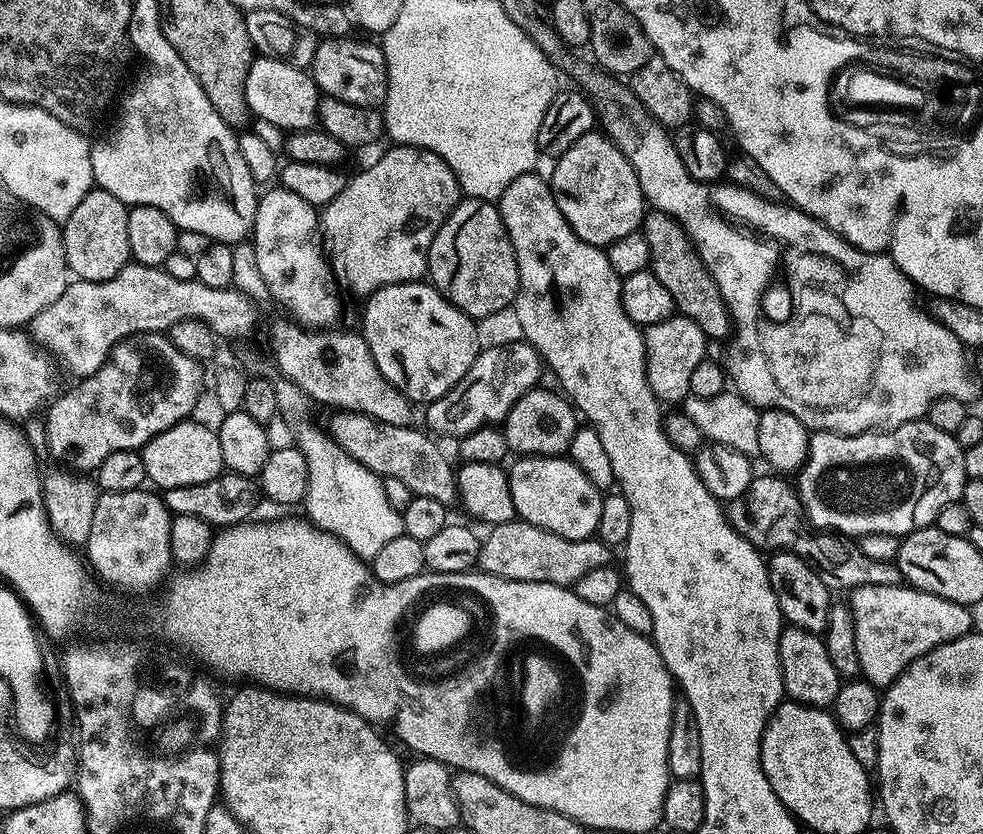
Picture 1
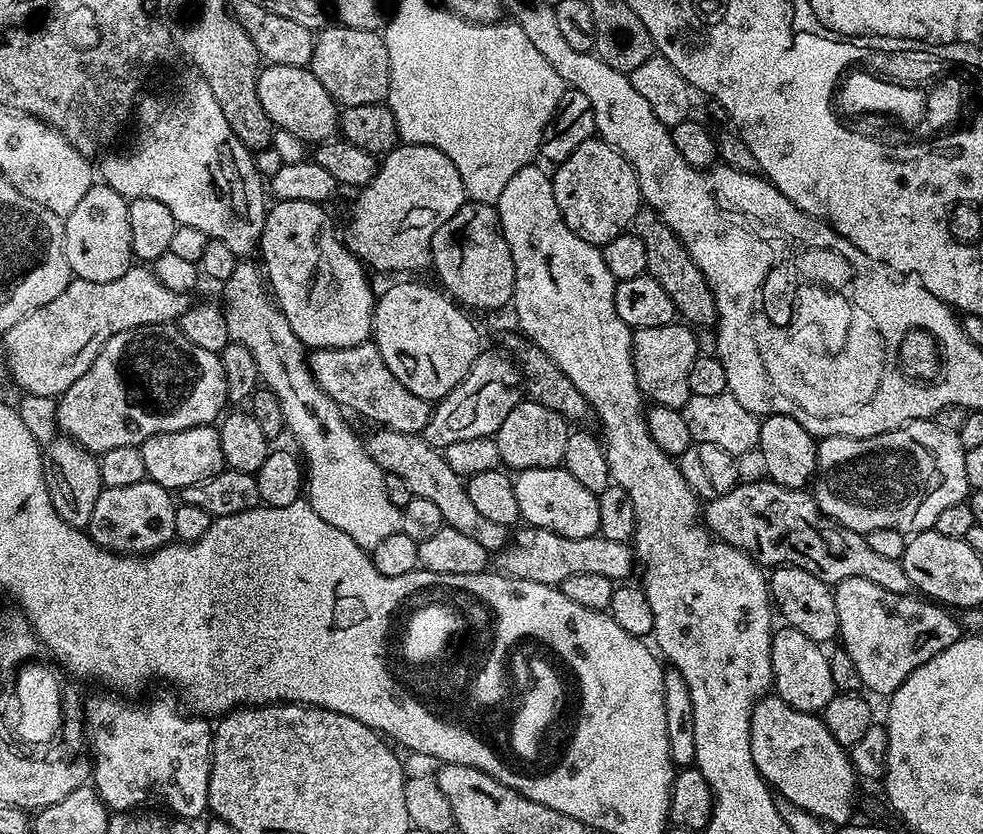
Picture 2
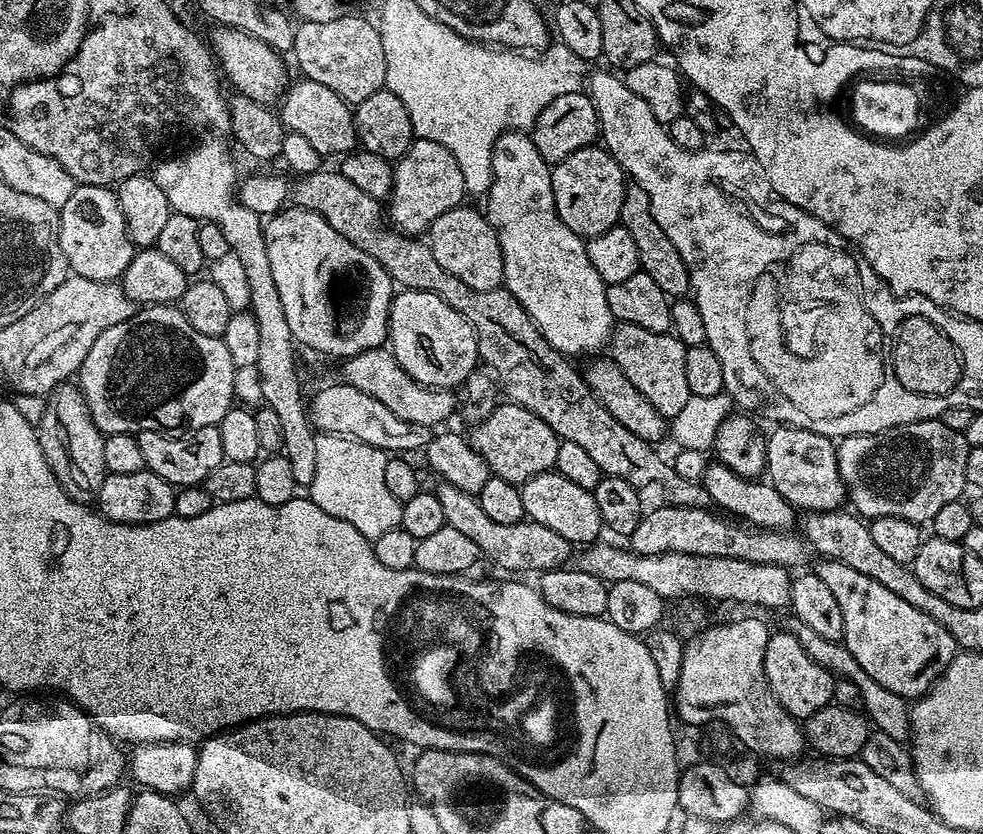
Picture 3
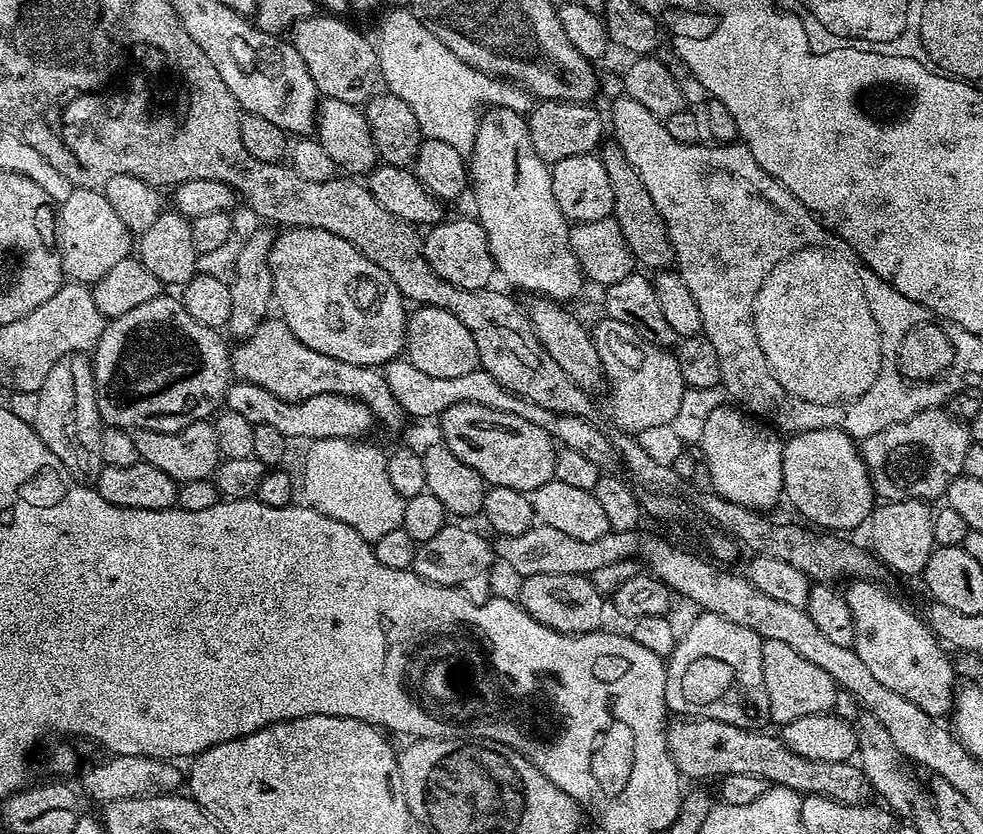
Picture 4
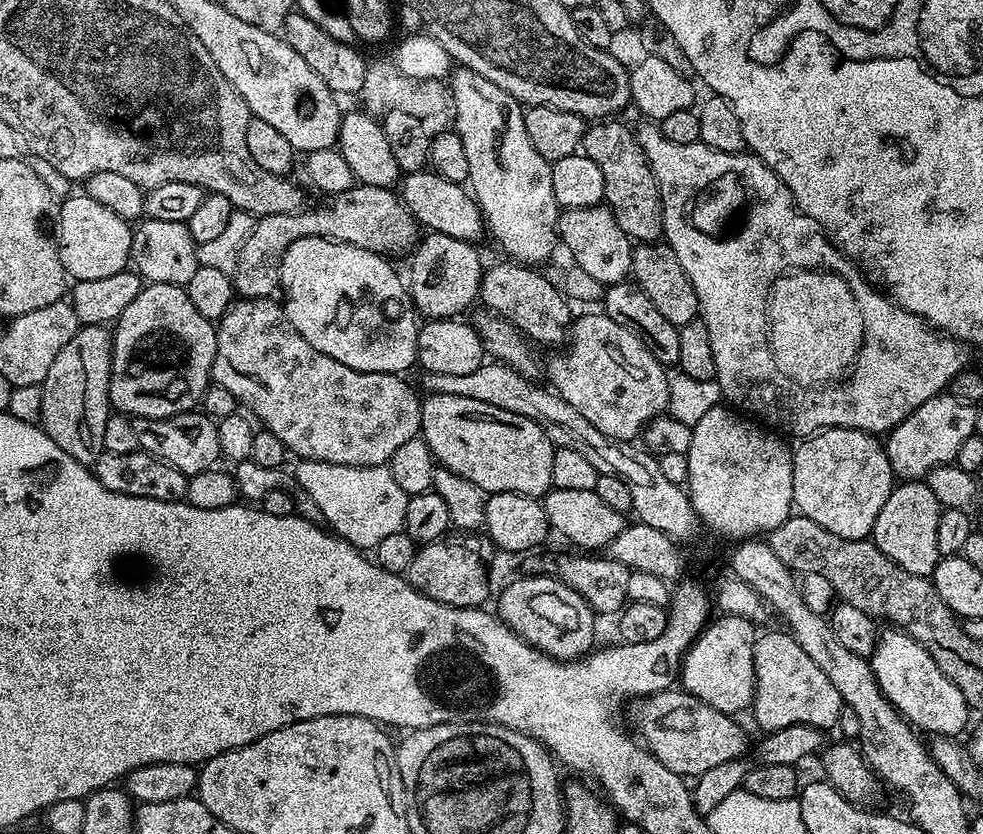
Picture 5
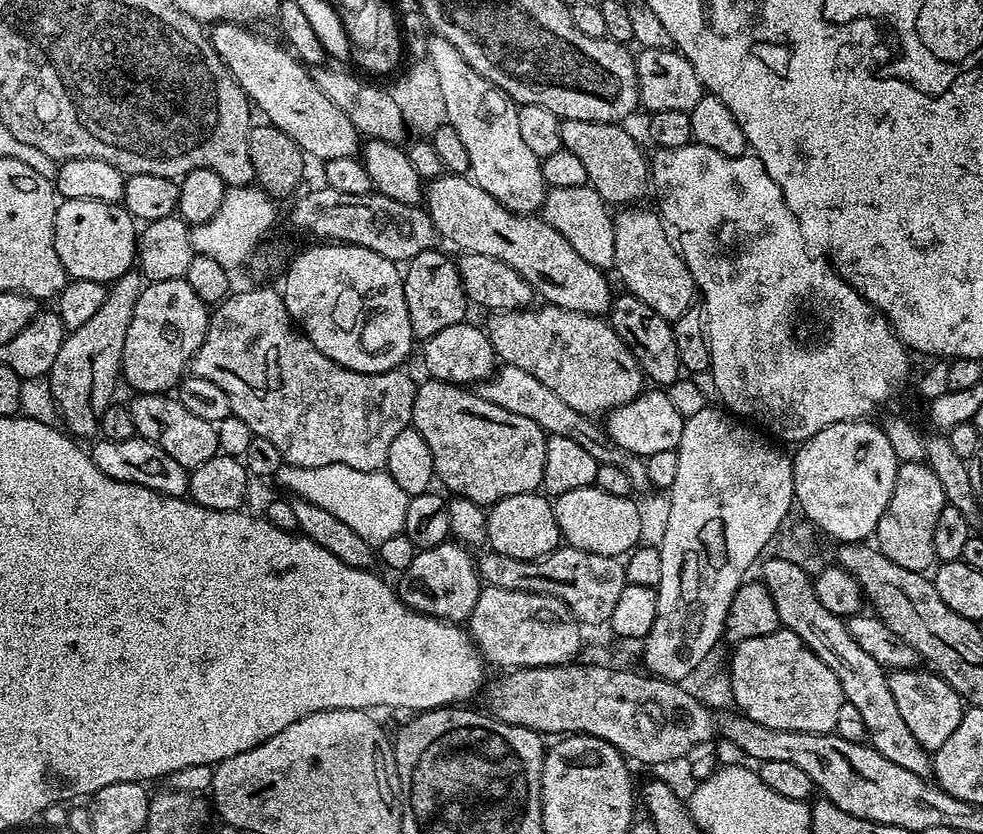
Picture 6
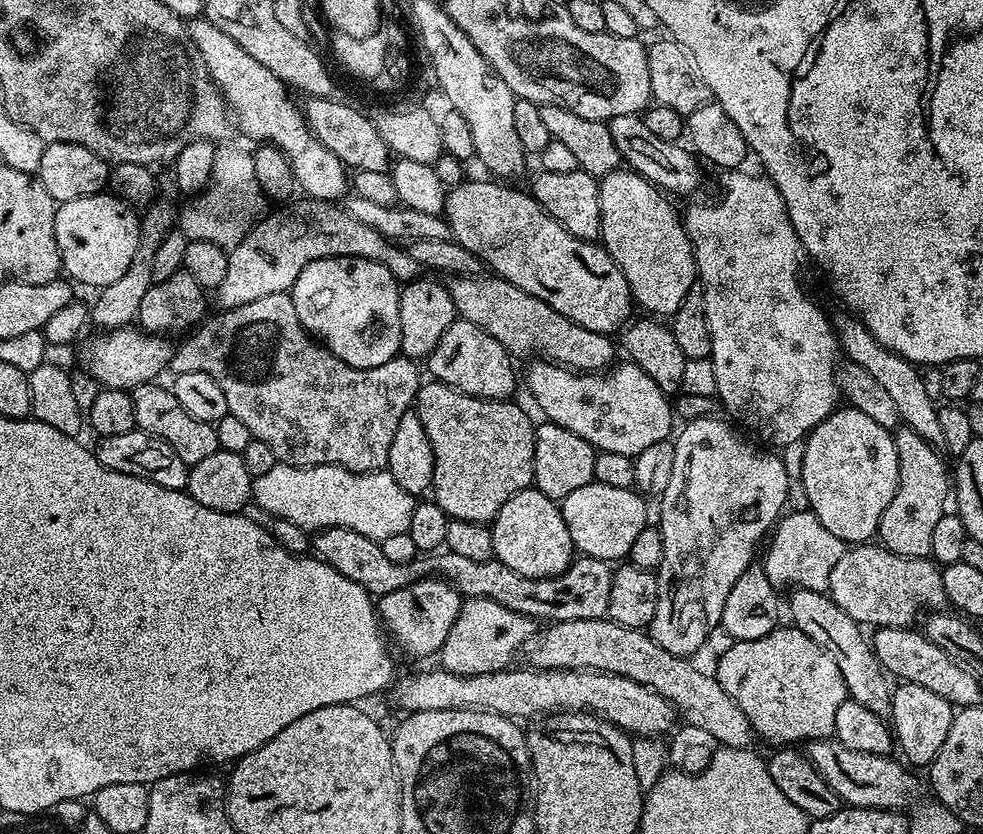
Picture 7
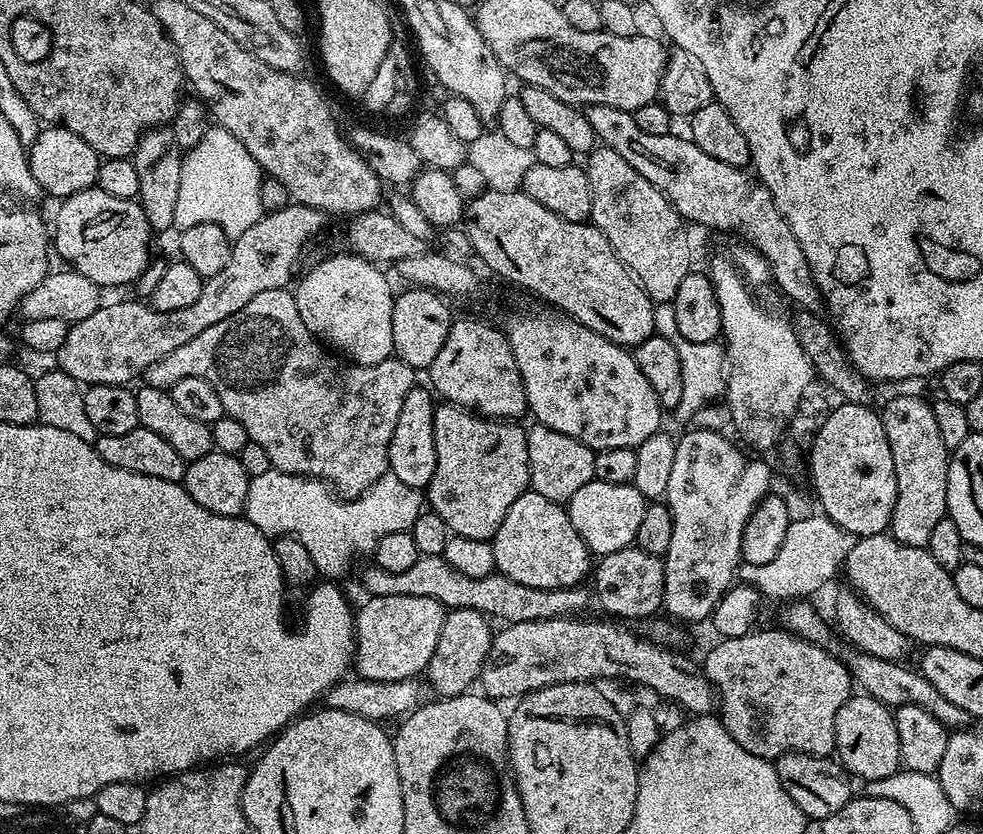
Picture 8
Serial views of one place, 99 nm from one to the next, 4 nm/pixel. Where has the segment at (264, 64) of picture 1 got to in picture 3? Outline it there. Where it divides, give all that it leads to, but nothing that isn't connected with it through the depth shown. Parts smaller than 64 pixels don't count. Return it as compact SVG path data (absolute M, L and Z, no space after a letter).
M293 79L279 101L278 115L288 132L302 134L302 138L307 138L314 145L314 150L320 152L321 157L340 158L357 151L356 117L353 109L342 98L338 98L334 90L322 86L322 82Z

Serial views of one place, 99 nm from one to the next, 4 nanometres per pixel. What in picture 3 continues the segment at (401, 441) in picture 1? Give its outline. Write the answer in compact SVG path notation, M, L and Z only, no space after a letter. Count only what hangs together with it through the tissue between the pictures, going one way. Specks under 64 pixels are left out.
M440 482L435 485L434 491L438 502L442 502L442 510L446 514L446 525L454 530L459 530L462 534L466 534L466 538L474 541L474 546L478 546L481 557L493 560L500 568L505 568L505 573L520 574L516 572L533 572L539 574L548 572L551 568L562 568L569 563L568 560L574 556L574 546L566 538L562 538L562 534L554 534L554 530L550 530L550 526L542 526L537 520L522 519L517 524L510 526L504 525L502 522L490 522L490 518L482 511L479 499L471 492L460 492L454 486Z

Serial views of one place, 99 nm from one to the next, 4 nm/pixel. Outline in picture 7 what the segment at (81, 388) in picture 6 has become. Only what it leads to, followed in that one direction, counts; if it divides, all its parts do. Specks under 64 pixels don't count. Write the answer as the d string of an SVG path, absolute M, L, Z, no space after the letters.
M157 198L143 209L140 216L140 237L138 238L138 250L134 250L134 259L130 266L126 266L126 274L118 278L118 282L110 282L104 288L99 289L96 301L90 304L90 320L96 323L100 330L111 330L131 325L139 317L142 297L146 290L150 290L154 278L154 253L158 246L162 246L162 238L174 231L178 224L178 208L175 208L168 200Z

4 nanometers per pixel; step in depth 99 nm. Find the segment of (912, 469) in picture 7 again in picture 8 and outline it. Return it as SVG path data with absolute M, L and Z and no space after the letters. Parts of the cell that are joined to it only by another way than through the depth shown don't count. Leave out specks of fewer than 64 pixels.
M896 396L879 409L882 430L890 442L890 458L894 458L896 501L892 511L890 535L906 546L927 548L934 525L946 519L946 478L950 449L938 434L931 403L920 396Z

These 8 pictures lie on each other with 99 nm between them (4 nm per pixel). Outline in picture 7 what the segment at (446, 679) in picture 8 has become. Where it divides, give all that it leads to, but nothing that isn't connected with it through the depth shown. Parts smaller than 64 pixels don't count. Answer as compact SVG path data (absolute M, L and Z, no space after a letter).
M467 597L458 610L458 618L454 626L450 626L450 634L446 634L446 642L438 653L439 667L452 675L472 676L494 674L507 669L516 651L527 645L531 636L538 631L535 619L518 614L514 610L506 610L506 606L498 606L490 598Z

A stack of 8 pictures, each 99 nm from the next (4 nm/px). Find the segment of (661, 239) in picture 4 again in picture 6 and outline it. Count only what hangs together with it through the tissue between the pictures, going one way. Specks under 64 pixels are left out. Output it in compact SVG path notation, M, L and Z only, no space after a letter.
M561 119L564 148L575 154L586 166L588 184L610 206L632 206L650 189L650 160L640 144L624 129L623 123L603 124Z

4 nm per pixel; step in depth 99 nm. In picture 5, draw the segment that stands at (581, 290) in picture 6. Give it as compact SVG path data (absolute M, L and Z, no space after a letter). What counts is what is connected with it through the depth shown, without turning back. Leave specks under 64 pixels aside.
M435 170L407 173L399 181L398 195L404 205L414 214L421 229L429 233L446 234L450 238L459 240L479 241L480 235L485 235L486 225L480 207L476 205L476 198L463 184L455 184L442 178Z

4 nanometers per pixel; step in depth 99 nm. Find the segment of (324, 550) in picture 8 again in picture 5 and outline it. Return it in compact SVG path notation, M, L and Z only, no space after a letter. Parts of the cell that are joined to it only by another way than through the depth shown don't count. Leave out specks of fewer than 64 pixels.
M300 460L294 468L296 483L306 490L306 494L318 506L323 523L337 536L350 542L361 550L374 550L382 538L401 531L406 518L407 494L394 482L394 474L387 466L371 468L370 466L342 466L341 464L324 464L321 460Z

